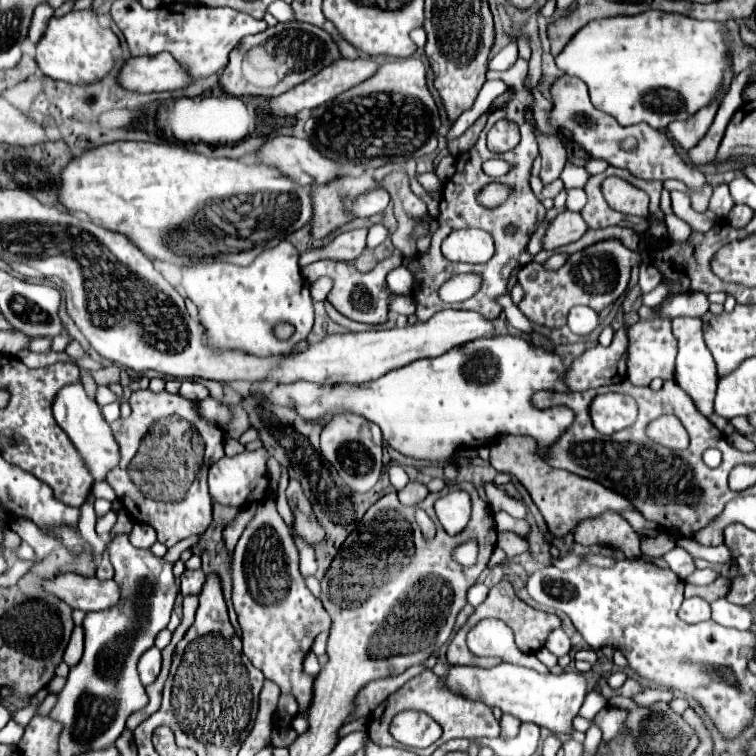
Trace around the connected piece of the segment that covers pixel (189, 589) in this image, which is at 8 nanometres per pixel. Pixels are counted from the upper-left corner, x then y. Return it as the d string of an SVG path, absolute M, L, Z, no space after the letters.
M186 570L180 578L182 594L198 594L206 582L206 574L202 570Z

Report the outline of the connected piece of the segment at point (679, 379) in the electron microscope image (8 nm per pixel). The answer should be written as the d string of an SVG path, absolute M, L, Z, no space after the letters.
M674 318L672 320L672 332L678 340L678 358L676 358L676 384L694 400L694 406L700 414L708 416L712 414L712 402L716 396L716 384L718 384L718 372L716 362L712 354L708 352L704 338L702 338L702 320L700 318Z

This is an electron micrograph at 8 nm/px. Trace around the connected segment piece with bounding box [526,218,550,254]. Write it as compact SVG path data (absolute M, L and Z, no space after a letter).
M544 218L544 220L540 222L540 226L538 226L538 230L534 232L534 236L530 238L530 242L528 242L528 246L526 246L530 254L538 254L538 252L542 250L542 236L544 236L544 232L546 232L546 228L548 228L548 224L550 224L550 222L548 222L548 220Z

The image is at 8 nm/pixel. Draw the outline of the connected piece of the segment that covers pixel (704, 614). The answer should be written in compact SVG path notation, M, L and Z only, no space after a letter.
M694 596L694 598L688 598L682 602L682 608L678 612L678 616L688 622L688 624L698 624L698 622L704 622L704 620L710 620L712 616L712 608L706 600Z

